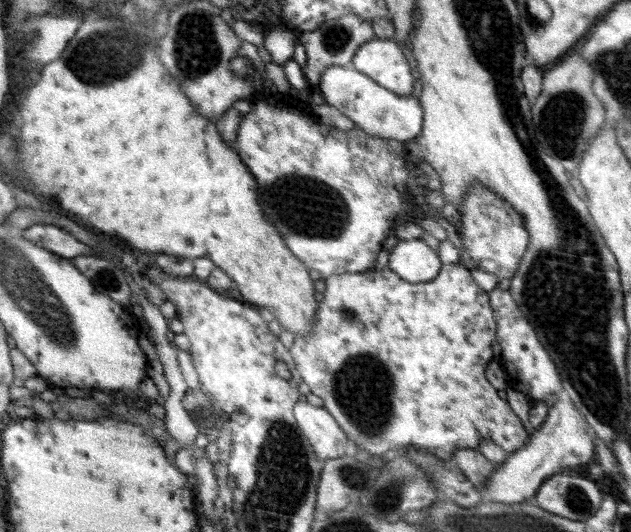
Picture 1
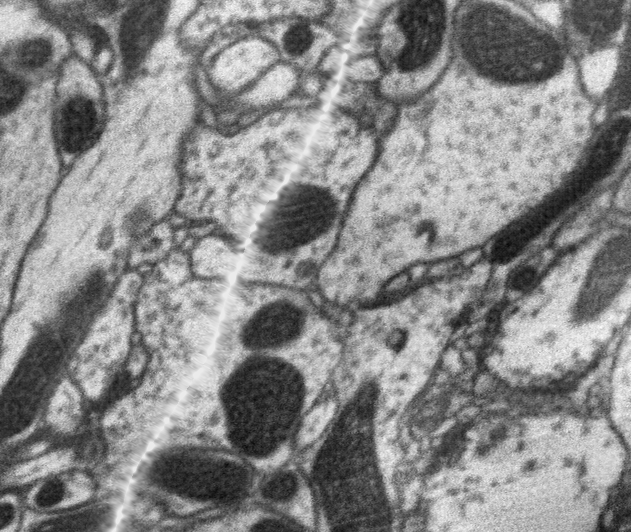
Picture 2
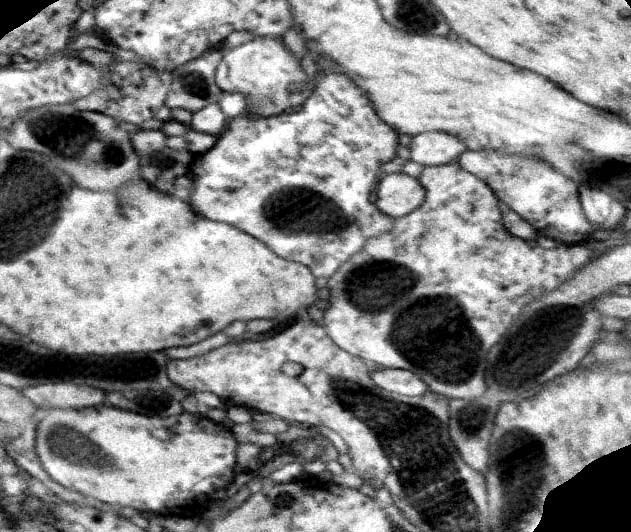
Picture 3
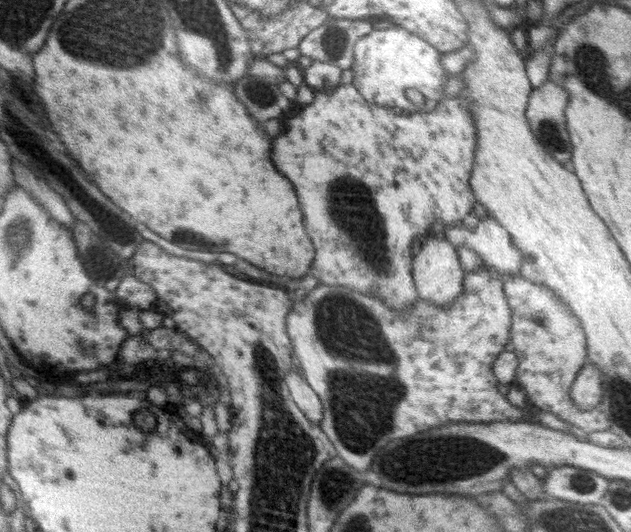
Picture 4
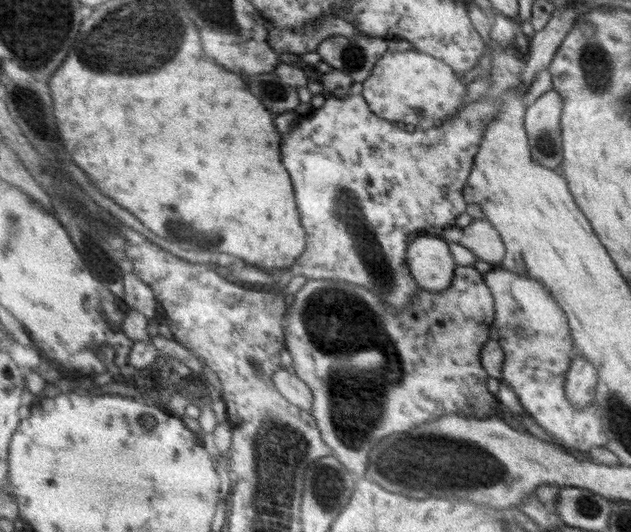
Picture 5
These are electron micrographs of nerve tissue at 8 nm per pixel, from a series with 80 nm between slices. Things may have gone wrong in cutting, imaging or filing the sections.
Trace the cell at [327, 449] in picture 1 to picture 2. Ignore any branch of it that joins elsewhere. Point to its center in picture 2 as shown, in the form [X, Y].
[316, 420]

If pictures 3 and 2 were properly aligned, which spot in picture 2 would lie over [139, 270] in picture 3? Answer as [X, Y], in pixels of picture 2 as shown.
[449, 164]

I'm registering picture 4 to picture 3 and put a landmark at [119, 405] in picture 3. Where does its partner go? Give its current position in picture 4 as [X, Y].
[77, 250]

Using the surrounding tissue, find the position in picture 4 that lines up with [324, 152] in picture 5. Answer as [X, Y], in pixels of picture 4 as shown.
[323, 149]

